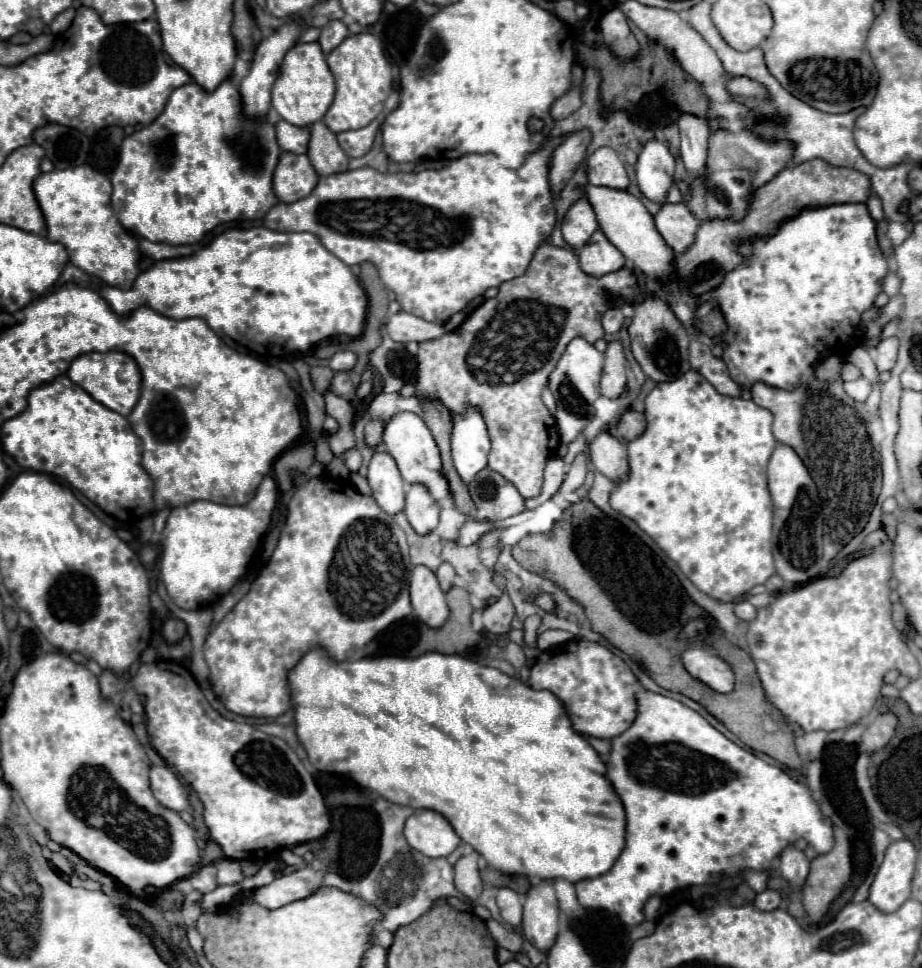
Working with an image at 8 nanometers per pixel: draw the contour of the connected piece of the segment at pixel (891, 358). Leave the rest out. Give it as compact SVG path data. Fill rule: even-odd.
M891 336L891 338L885 338L879 342L877 348L869 350L871 352L871 358L875 360L879 372L885 372L885 370L891 370L895 366L895 360L897 360L897 350L899 350L899 338L897 336Z

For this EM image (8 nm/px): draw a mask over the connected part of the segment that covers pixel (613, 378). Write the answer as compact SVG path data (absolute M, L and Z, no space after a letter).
M609 342L605 350L605 366L601 376L601 394L619 398L627 386L627 360L621 342Z

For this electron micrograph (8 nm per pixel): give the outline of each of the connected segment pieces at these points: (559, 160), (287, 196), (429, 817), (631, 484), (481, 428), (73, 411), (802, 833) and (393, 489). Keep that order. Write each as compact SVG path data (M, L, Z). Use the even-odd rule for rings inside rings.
M577 132L567 136L553 152L553 164L549 168L549 184L553 198L559 198L565 184L573 178L577 166L583 160L587 148L587 132Z
M283 152L273 176L273 190L281 202L289 204L309 196L317 180L319 176L305 154Z
M419 810L409 816L405 822L405 838L411 848L429 858L449 856L461 844L447 818L435 810Z
M689 370L679 380L657 384L651 390L651 394L645 398L645 418L647 418L647 430L639 438L635 438L627 444L631 470L625 480L615 484L615 492L611 494L611 506L619 514L635 520L639 524L639 528L643 528L667 552L667 556L671 556L679 564L683 574L701 592L705 592L707 596L721 600L721 602L739 600L753 586L765 584L767 578L775 574L775 564L771 564L771 496L767 492L767 462L777 444L773 438L773 432L771 432L771 424L773 424L771 412L767 412L765 408L759 408L753 400L729 398L729 396L715 392L715 388L711 388L711 384L707 384L707 380L703 380L703 376L699 376L699 372Z
M467 406L463 414L453 414L451 418L453 462L463 482L471 482L475 474L487 466L487 456L491 450L487 426L477 406Z
M57 376L51 384L39 386L29 394L27 408L5 420L1 426L1 440L7 454L27 470L45 472L59 476L77 488L85 498L97 504L103 512L117 516L119 520L137 520L147 512L153 512L153 484L141 466L143 444L133 434L131 424L125 416L105 408L101 402L93 400L81 386L69 380L69 376Z
M641 690L637 694L637 720L633 722L633 726L629 730L625 730L621 736L617 736L615 740L611 740L613 750L607 762L607 776L615 786L615 792L621 796L625 812L629 814L629 840L625 844L625 850L621 852L619 860L615 862L615 866L605 872L603 876L597 878L587 878L575 884L577 890L577 898L581 902L583 908L603 908L607 912L613 912L621 918L623 924L627 926L637 926L643 920L643 904L651 898L651 896L669 896L675 890L687 888L687 886L695 886L695 884L717 884L723 876L733 876L739 874L743 870L757 870L757 872L767 872L771 868L771 860L775 856L779 856L783 852L783 848L791 842L795 842L797 838L805 838L809 846L813 846L817 850L817 854L827 854L833 848L833 822L823 814L821 804L813 798L811 788L802 782L791 778L785 770L781 770L779 766L767 764L765 760L757 758L755 754L743 750L741 746L737 746L735 742L731 742L729 738L725 738L719 730L715 730L701 714L697 714L695 710L687 708L685 704L649 692L649 690Z
M375 452L369 462L367 482L373 498L387 514L399 514L405 508L405 484L395 460L387 452Z

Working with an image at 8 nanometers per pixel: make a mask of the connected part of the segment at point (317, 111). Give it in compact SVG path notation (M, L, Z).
M297 42L287 54L279 68L279 78L273 84L273 108L275 112L295 124L295 126L309 126L317 120L321 120L331 106L331 100L335 96L335 80L327 66L325 54L317 42Z

